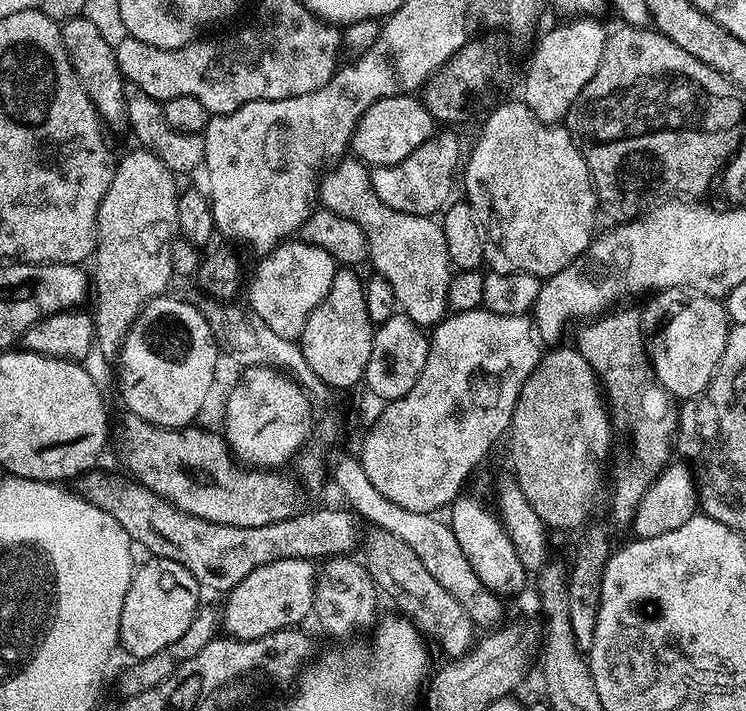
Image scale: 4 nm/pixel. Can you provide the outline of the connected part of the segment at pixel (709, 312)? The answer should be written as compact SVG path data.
M665 288L649 300L640 312L640 325L658 382L680 402L702 394L716 373L722 350L726 350L730 327L727 307L715 296L682 288Z

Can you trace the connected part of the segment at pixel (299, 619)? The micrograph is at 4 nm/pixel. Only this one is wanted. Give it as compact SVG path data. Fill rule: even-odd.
M282 558L259 566L227 593L224 612L222 608L223 631L228 631L225 633L233 640L253 640L283 628L303 625L303 620L313 615L317 579L318 568L311 560Z

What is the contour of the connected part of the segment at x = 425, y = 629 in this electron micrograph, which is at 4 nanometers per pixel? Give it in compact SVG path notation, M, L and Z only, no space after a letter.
M373 526L369 527L367 530L369 532L366 533L365 531L362 536L362 549L364 548L364 556L362 555L362 560L366 565L368 572L372 576L372 581L376 583L377 589L379 589L383 595L385 592L386 595L393 596L393 598L396 599L397 606L400 607L397 609L399 609L403 615L407 616L408 619L420 629L421 633L423 633L423 635L427 637L427 639L431 641L433 645L436 643L437 646L445 652L445 657L459 658L461 656L465 656L465 654L468 653L469 648L471 648L474 644L474 635L472 636L472 632L474 633L474 625L472 623L472 619L466 614L464 607L462 607L462 605L460 605L459 602L450 594L450 590L446 590L444 587L442 587L442 585L438 583L438 581L435 580L435 578L433 578L429 572L427 572L426 566L422 566L422 562L418 558L418 554L414 554L414 550L410 550L410 546L406 546L406 542L402 542L402 538L398 538L396 535L390 534L390 530L382 530L381 528L376 528Z

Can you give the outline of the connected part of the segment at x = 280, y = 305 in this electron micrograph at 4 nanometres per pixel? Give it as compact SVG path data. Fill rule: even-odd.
M281 242L259 261L252 285L247 285L246 296L250 307L274 334L281 338L299 341L302 330L306 330L306 318L326 298L330 282L334 282L338 265L332 255L318 246L303 242Z

